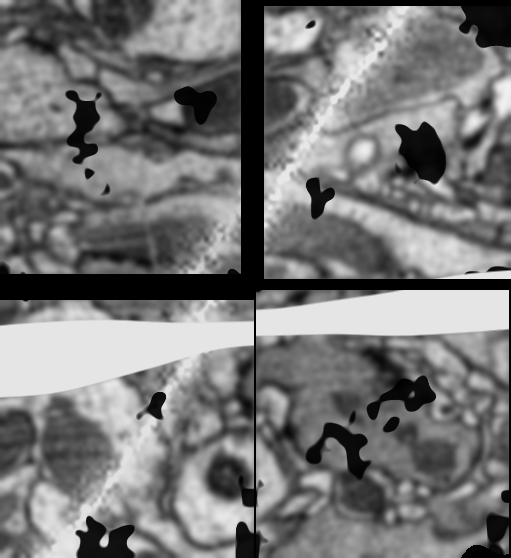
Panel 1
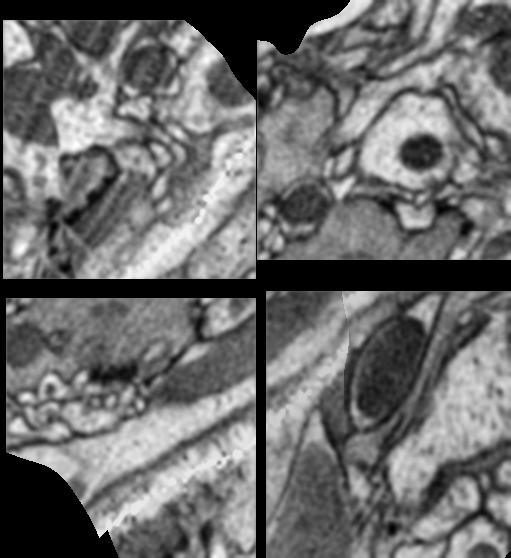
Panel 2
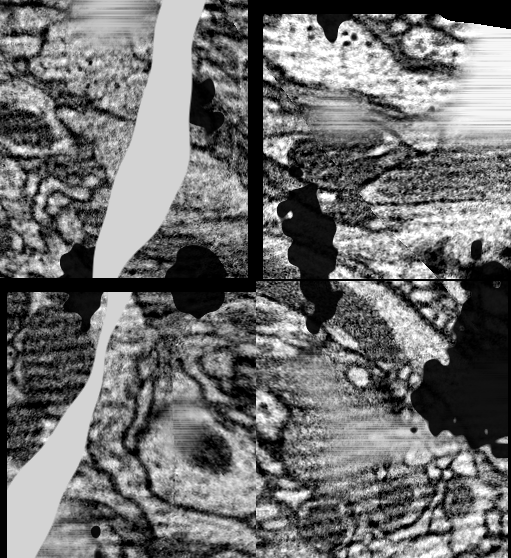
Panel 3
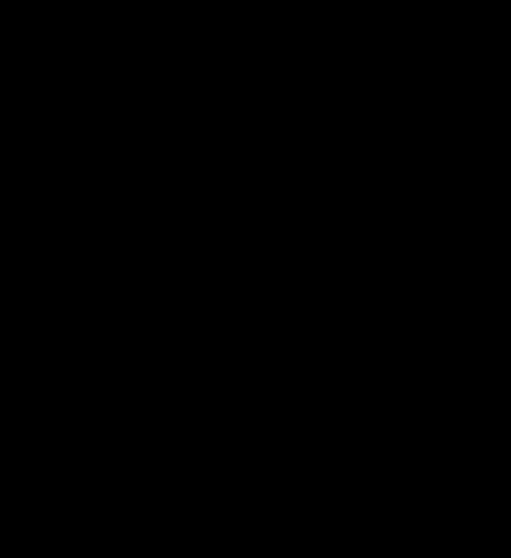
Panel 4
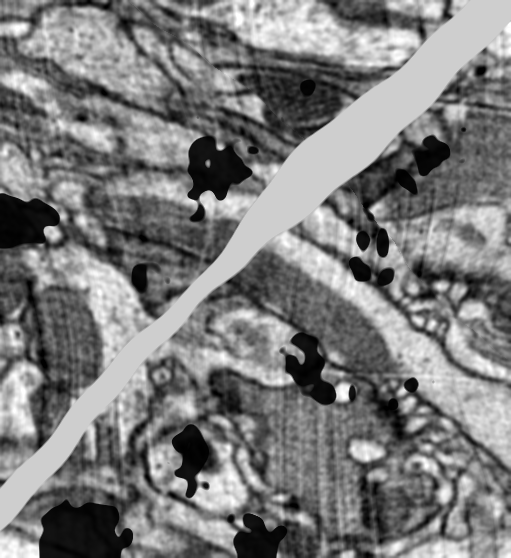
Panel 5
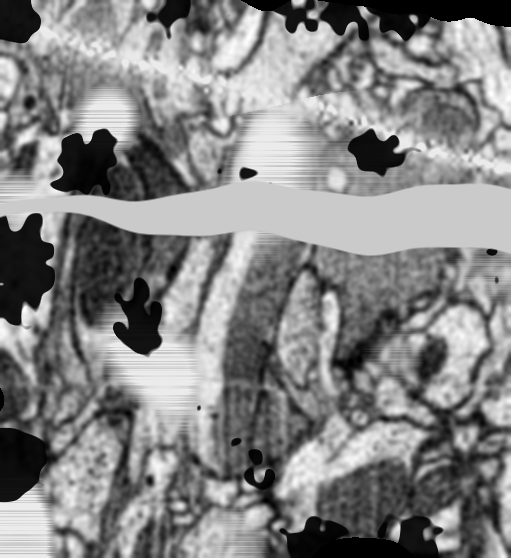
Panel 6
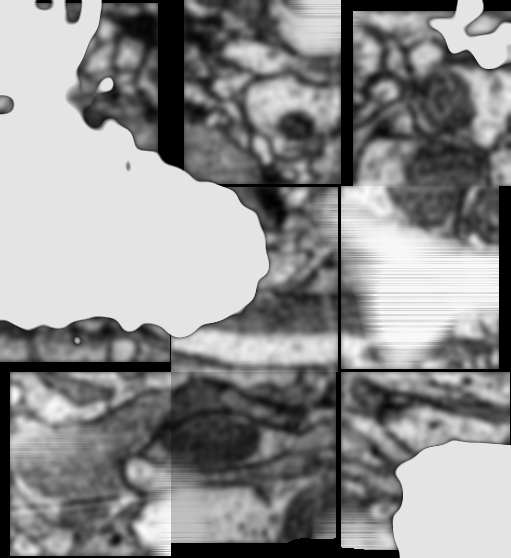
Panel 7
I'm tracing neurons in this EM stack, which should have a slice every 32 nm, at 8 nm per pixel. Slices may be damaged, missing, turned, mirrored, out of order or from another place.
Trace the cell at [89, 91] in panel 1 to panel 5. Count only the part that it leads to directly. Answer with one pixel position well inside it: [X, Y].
[85, 39]

